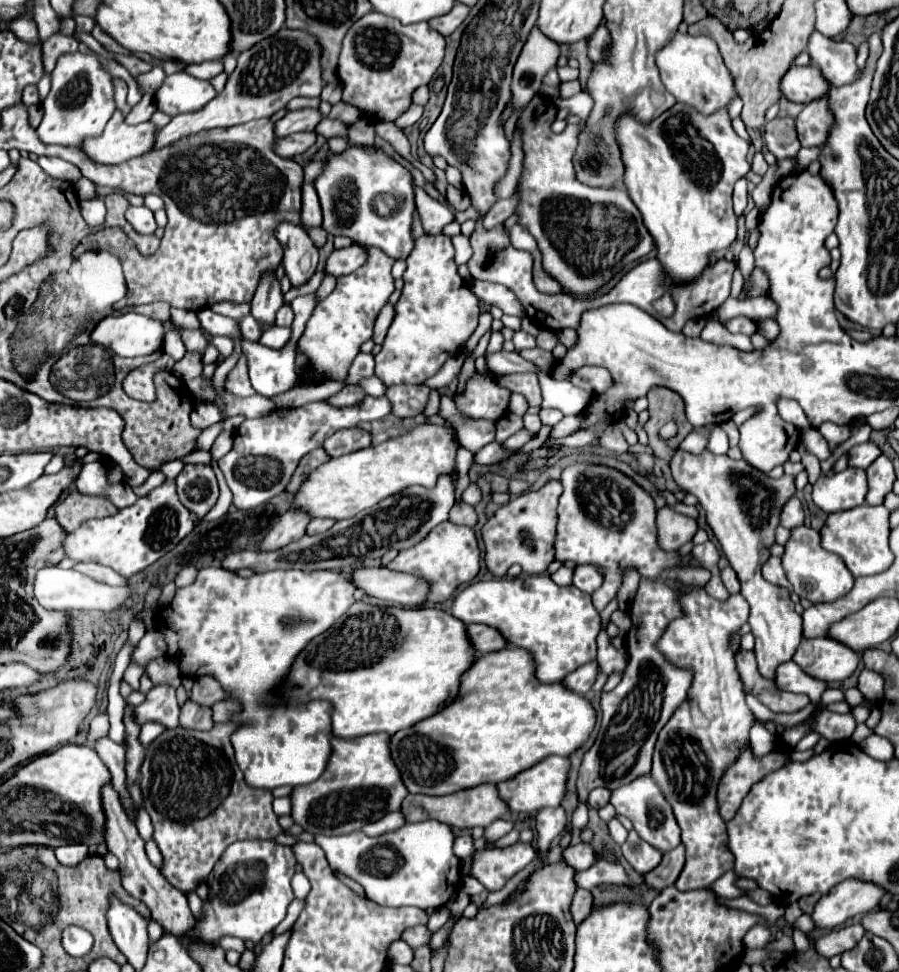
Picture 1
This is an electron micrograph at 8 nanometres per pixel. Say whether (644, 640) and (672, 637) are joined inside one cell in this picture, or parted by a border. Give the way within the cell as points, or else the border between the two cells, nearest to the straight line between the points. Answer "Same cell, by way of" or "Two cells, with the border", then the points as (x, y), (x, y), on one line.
Two cells, with the border (691, 672), (690, 670), (671, 666), (671, 663), (668, 663), (655, 648), (657, 640), (666, 630), (666, 627), (674, 619), (683, 615), (678, 598)

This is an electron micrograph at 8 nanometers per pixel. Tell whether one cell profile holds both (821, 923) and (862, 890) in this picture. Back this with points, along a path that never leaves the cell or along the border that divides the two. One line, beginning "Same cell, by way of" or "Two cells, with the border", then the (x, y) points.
Same cell, by way of (856, 899)

